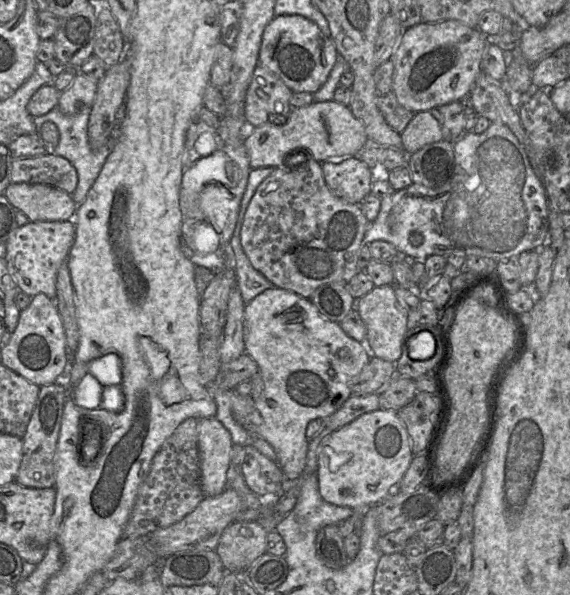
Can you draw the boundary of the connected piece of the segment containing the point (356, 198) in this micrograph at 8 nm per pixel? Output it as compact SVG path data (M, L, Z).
M356 156L349 158L332 158L332 160L322 163L323 177L330 191L345 202L358 205L371 193L373 171L377 170L378 169L370 169Z

